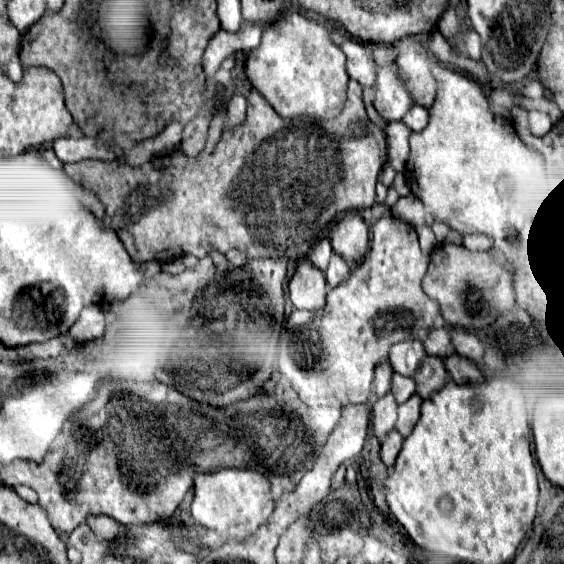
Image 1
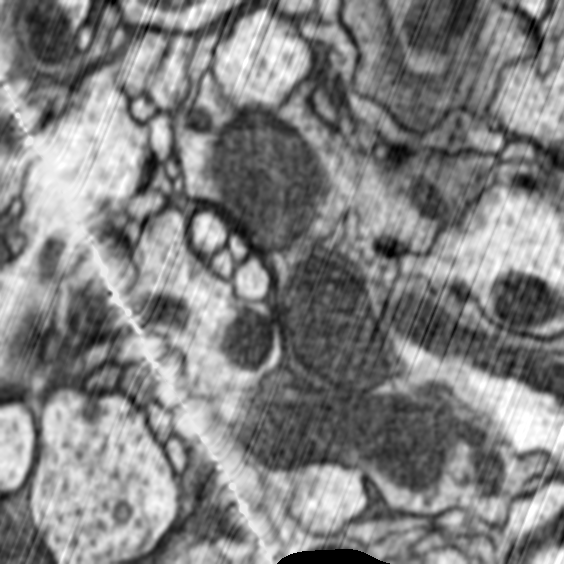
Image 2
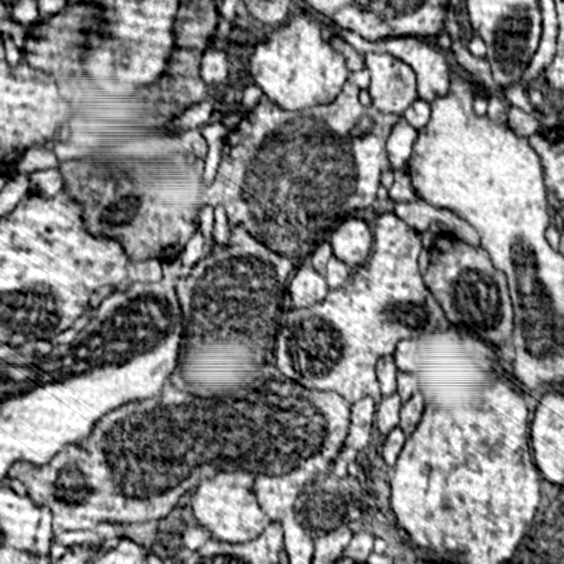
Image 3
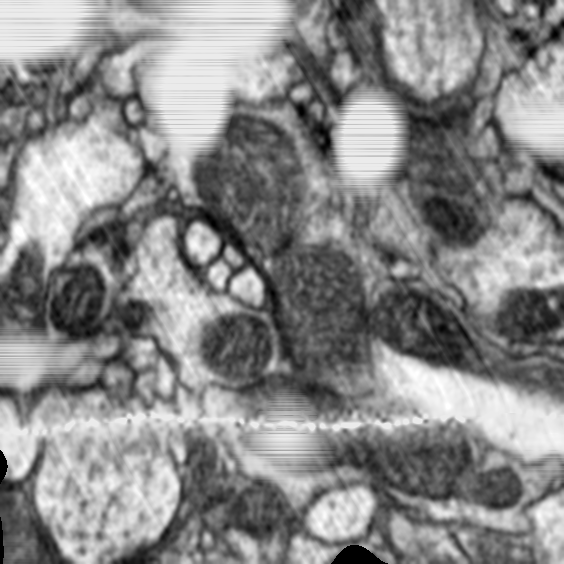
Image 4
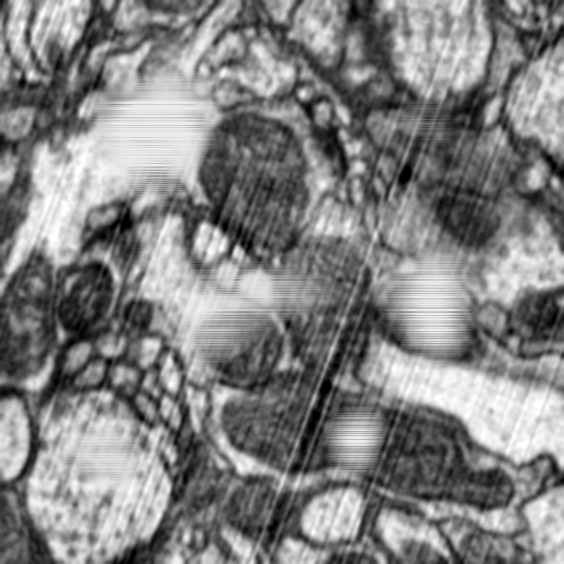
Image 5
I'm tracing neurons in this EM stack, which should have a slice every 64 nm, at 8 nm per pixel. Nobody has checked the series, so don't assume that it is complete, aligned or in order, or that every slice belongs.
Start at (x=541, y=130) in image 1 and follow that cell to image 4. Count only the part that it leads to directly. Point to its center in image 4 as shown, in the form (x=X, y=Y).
(x=35, y=121)

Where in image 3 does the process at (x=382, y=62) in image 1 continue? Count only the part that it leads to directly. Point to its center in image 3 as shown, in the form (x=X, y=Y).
(x=353, y=39)

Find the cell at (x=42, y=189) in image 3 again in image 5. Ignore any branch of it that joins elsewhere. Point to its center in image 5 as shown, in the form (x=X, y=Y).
(x=536, y=175)

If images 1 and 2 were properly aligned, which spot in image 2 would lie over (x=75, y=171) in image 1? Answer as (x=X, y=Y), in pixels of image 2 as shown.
(x=484, y=163)

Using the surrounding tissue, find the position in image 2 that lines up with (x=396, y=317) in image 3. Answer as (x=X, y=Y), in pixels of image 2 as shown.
(x=162, y=309)

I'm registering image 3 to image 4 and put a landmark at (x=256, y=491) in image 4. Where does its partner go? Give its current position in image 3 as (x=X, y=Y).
(x=316, y=491)

